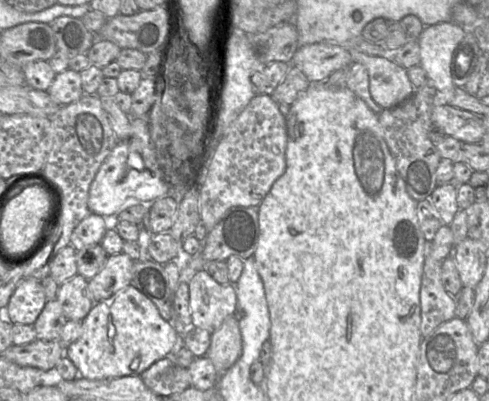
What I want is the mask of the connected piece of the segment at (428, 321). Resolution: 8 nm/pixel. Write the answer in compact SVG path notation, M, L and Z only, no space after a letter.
M429 255L424 261L420 286L420 332L423 338L456 316L456 298L445 290L441 281L441 263Z

